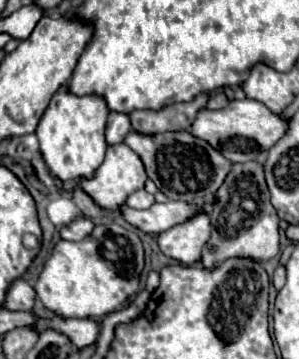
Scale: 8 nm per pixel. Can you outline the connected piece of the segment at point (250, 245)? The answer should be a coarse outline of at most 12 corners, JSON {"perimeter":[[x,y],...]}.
{"perimeter":[[235,164],[209,214],[203,266],[279,254],[263,168]]}

